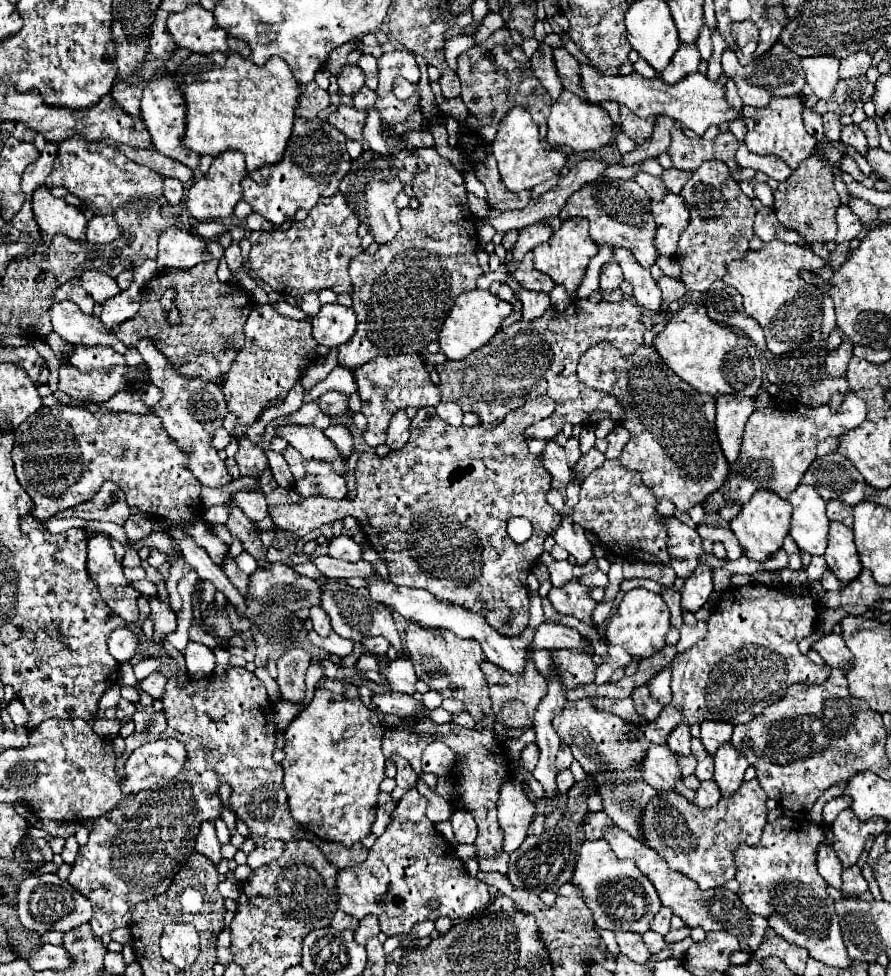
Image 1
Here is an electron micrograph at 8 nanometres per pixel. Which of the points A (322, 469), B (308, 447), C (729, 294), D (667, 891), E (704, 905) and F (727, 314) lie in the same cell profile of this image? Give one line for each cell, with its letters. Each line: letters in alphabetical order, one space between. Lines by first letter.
A
B
C F
D E

